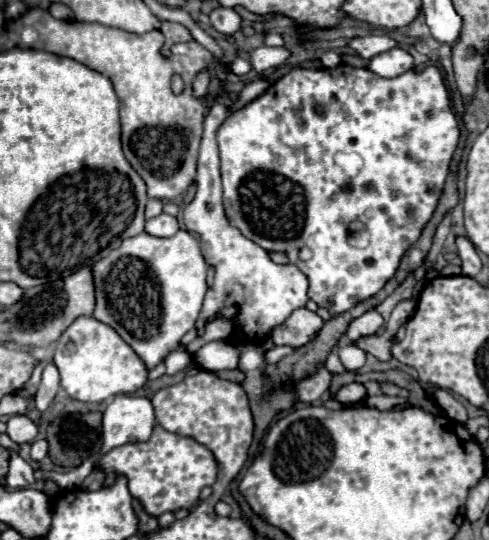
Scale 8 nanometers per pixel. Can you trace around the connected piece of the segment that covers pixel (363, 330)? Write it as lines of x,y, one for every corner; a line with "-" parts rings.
368,310
368,312
364,312
360,318
356,318
356,320
352,320
352,324
348,326
348,330
346,330
346,342
352,342
352,340
356,340
356,338
360,338
360,336
368,336
368,334
376,334
376,330
380,328
384,324
384,320
382,320
382,316
376,312
376,310

